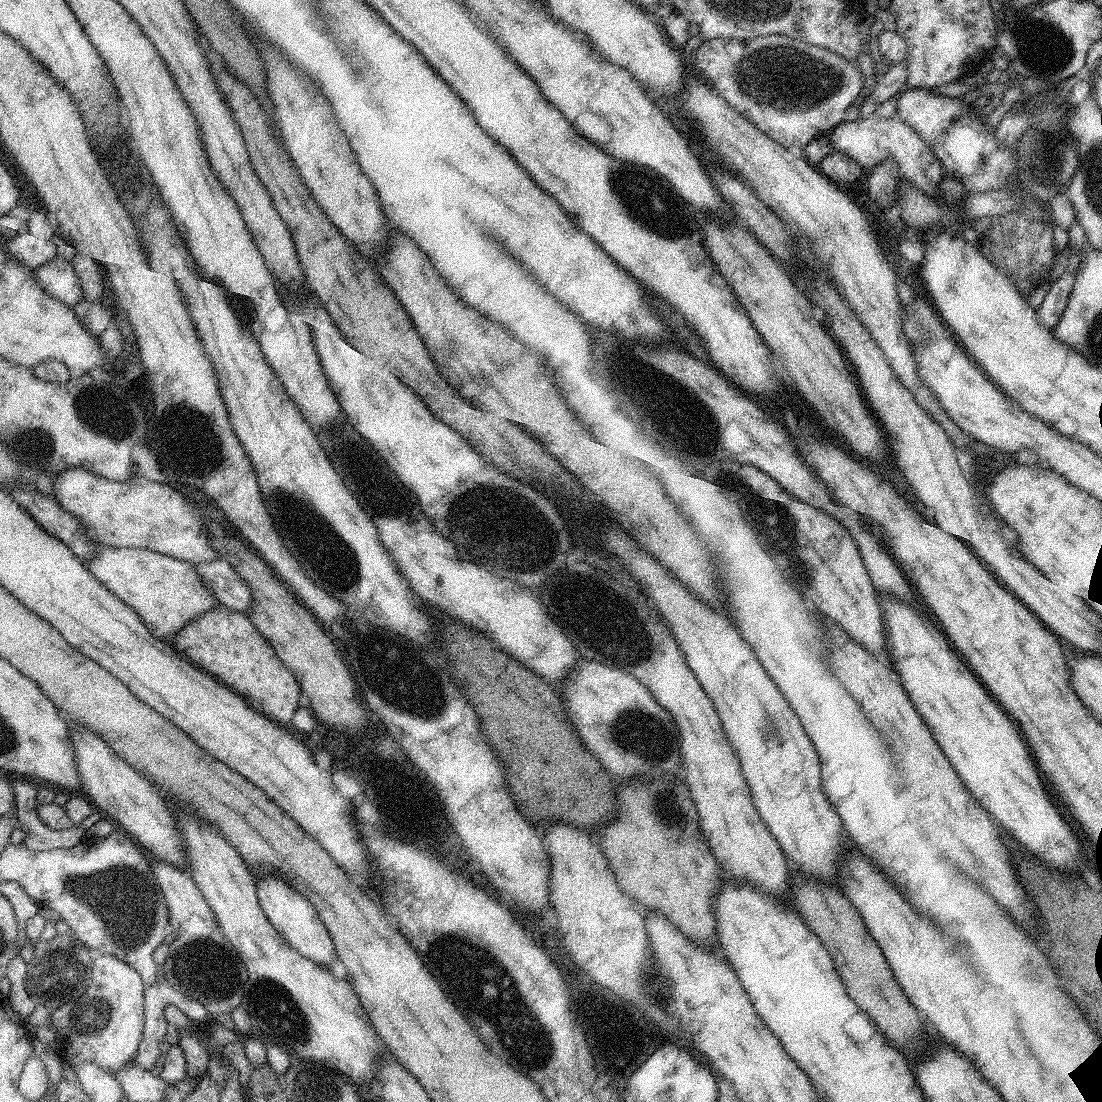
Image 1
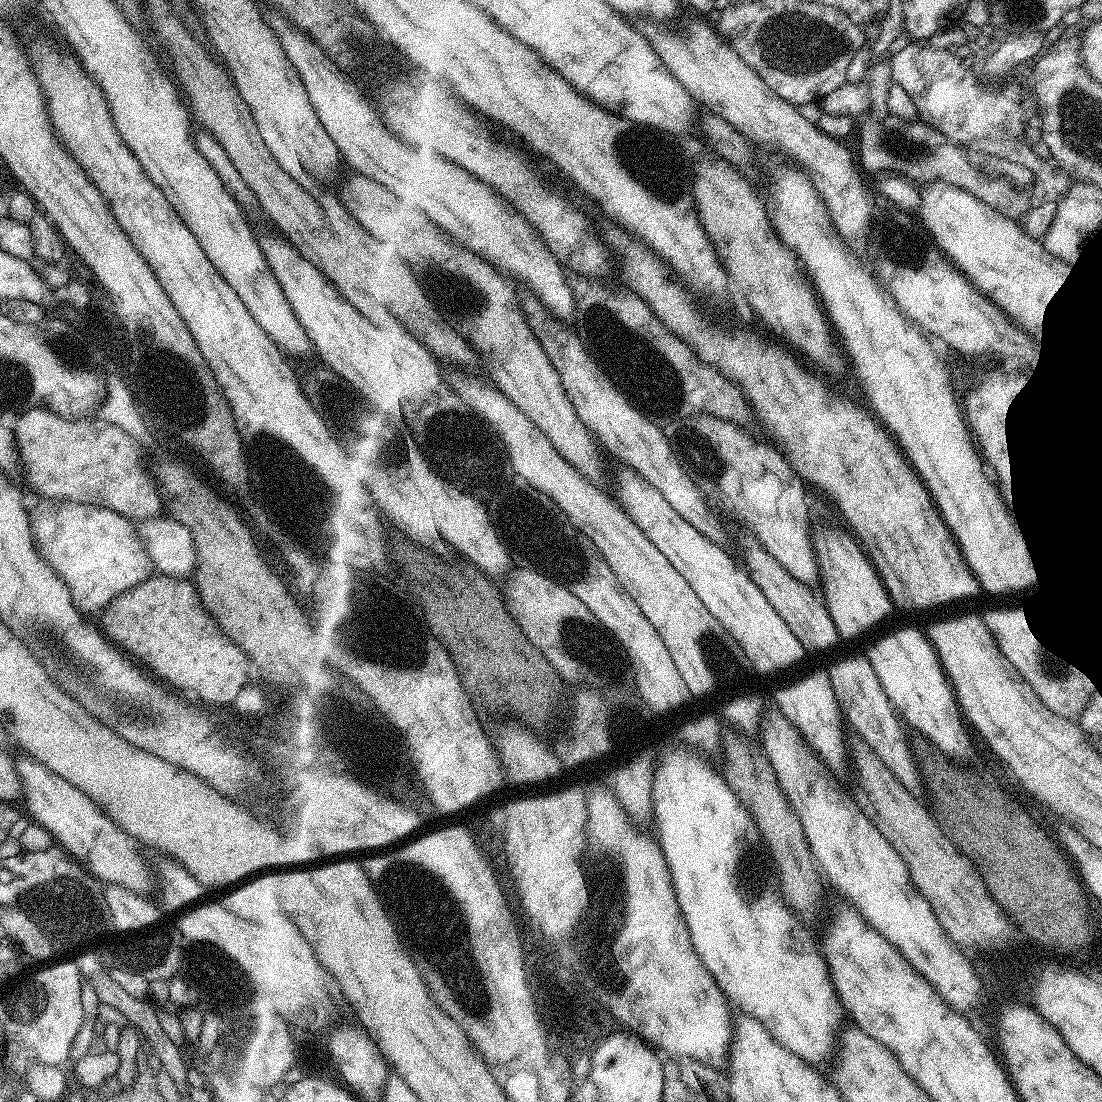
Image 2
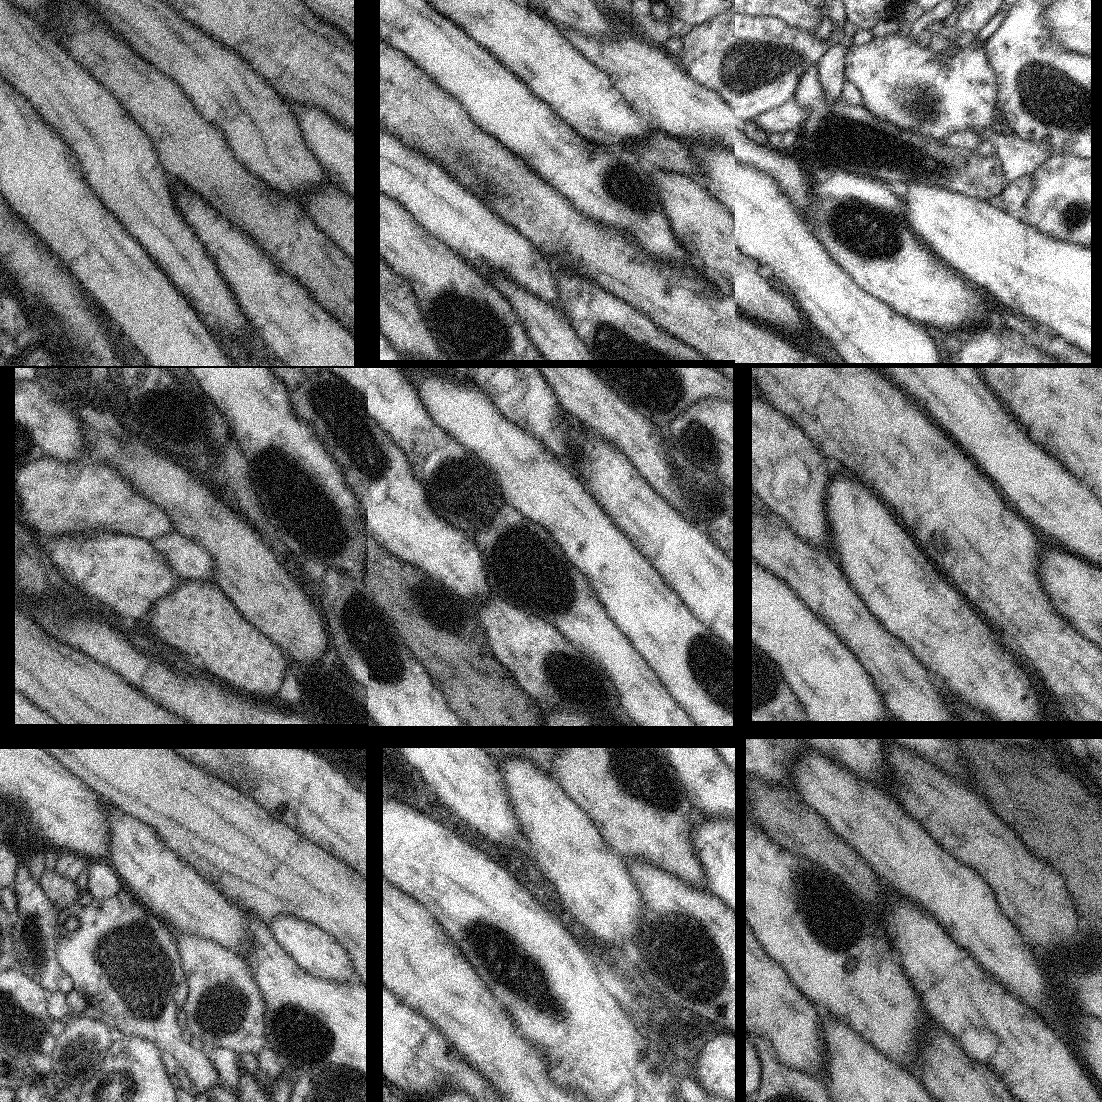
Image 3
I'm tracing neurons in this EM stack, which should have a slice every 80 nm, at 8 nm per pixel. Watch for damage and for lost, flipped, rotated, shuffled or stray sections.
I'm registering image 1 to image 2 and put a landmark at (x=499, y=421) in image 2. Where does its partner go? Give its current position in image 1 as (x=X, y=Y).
(x=542, y=492)

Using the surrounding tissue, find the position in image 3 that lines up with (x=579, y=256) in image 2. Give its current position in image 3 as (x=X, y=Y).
(x=582, y=279)

